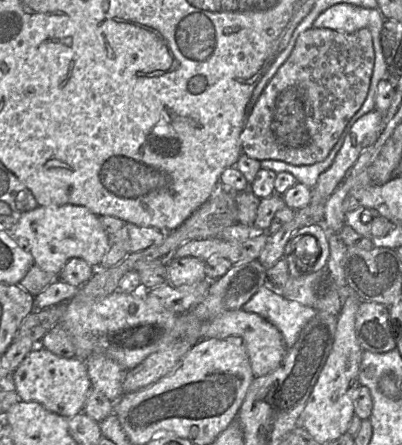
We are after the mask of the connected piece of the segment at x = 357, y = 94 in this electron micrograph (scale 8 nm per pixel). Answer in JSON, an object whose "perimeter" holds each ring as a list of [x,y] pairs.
{"perimeter":[[[310,28],[301,33],[295,46],[285,63],[278,69],[259,96],[241,133],[242,153],[248,157],[262,160],[280,160],[286,163],[301,166],[313,165],[323,161],[339,140],[345,126],[364,103],[370,86],[374,68],[374,48],[371,33],[362,28],[355,32],[340,32],[330,28]]]}

